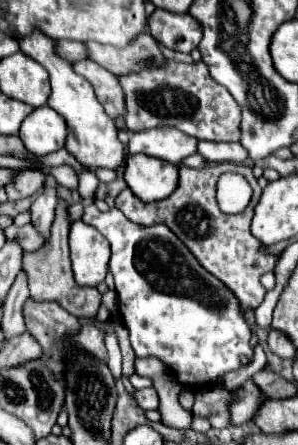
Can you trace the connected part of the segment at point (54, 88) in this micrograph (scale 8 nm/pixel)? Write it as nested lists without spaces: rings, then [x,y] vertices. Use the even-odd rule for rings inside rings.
[[[33,32],[31,36],[25,36],[23,40],[19,38],[19,46],[21,46],[23,54],[27,54],[29,58],[43,64],[43,68],[49,72],[51,96],[49,96],[47,104],[51,108],[55,108],[69,126],[69,136],[67,136],[67,146],[65,146],[67,152],[73,154],[77,158],[77,162],[91,172],[95,172],[99,168],[117,170],[119,166],[123,166],[127,152],[125,152],[125,146],[117,138],[119,128],[117,128],[115,120],[105,114],[103,106],[99,106],[99,102],[93,94],[93,86],[89,86],[85,82],[85,78],[79,78],[79,74],[73,72],[73,68],[67,60],[59,58],[53,52],[53,40],[43,36],[41,32]]]

